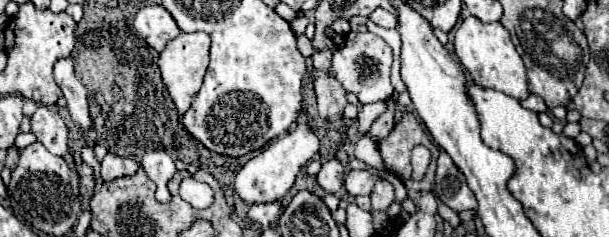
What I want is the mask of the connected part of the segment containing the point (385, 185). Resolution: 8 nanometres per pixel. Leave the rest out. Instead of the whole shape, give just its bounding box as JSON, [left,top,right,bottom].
[370,179,394,213]

